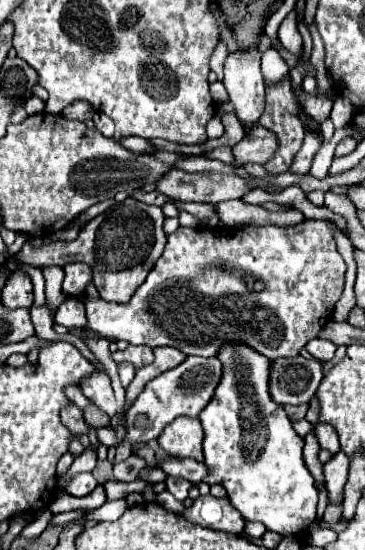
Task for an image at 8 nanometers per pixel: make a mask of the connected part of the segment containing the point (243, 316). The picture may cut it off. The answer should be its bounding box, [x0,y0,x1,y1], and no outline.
[86,221,346,359]

